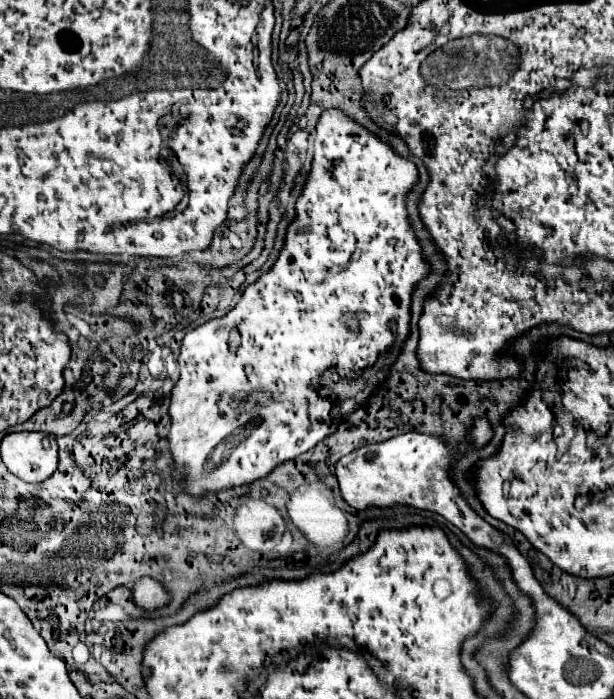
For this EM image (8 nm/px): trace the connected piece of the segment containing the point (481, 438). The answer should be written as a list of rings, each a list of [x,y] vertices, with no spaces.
[[[475,419],[475,425],[471,429],[471,441],[473,441],[473,447],[481,447],[485,445],[489,439],[491,439],[491,429],[489,429],[489,423],[487,419]]]

